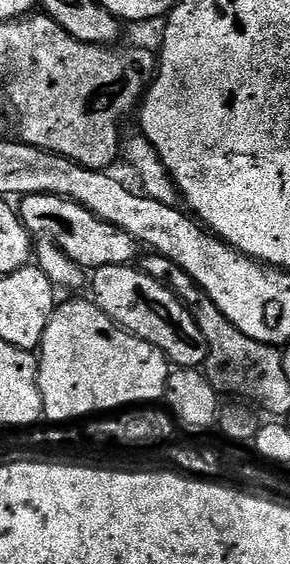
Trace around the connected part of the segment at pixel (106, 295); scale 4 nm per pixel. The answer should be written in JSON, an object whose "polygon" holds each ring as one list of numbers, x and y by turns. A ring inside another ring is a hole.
{"polygon":[[131,264,101,266,94,269,90,277,89,292,92,292,90,295,93,303,114,324,157,346,157,350,164,352,175,368,199,368,206,362,207,343,203,341,203,335,199,333,195,320,183,307,178,296,160,280,149,278]]}

